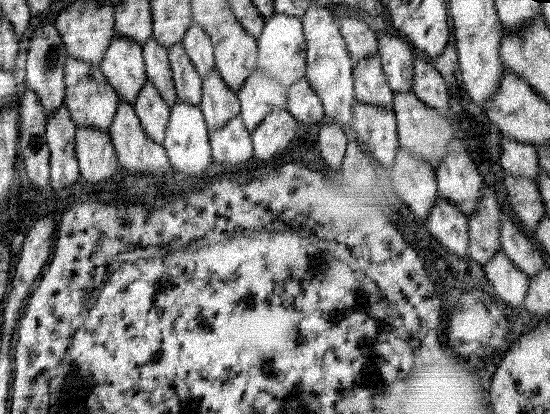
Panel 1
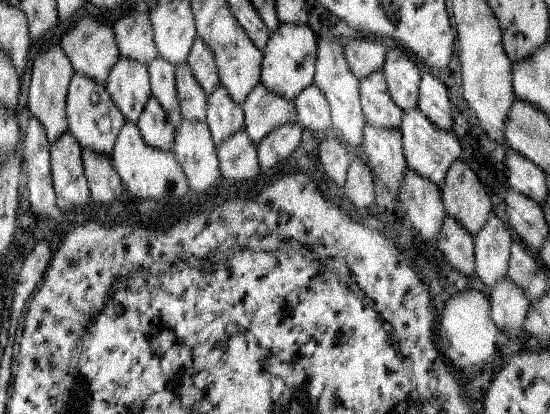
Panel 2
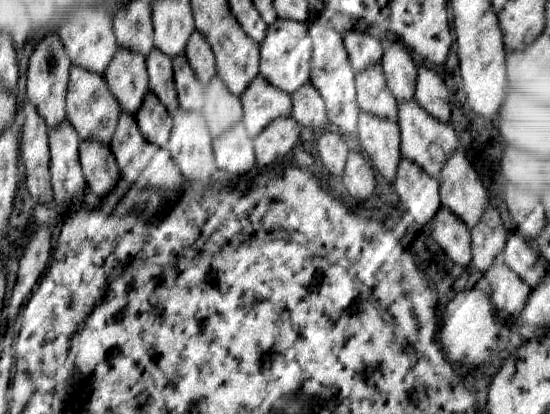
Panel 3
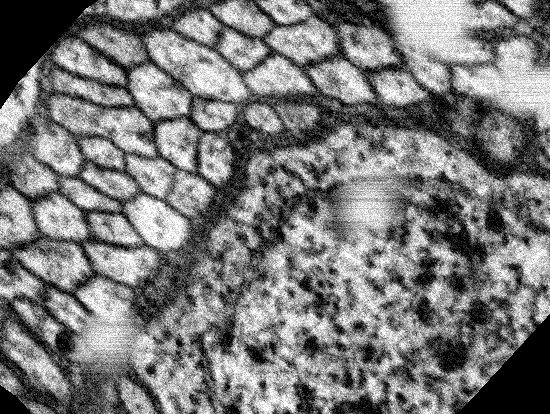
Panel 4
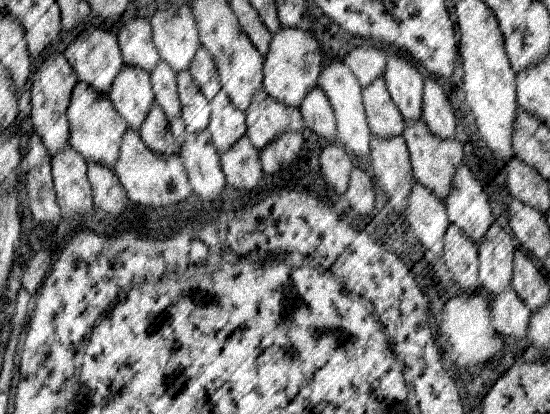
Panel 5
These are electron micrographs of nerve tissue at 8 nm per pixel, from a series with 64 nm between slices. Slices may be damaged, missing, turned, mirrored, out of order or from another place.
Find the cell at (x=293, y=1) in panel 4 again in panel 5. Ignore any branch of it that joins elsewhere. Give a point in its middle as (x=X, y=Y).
(x=436, y=110)

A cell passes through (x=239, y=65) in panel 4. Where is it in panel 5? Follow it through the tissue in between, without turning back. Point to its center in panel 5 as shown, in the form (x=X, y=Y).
(x=385, y=121)

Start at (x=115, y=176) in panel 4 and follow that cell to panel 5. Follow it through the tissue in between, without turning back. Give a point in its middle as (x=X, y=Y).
(x=195, y=107)

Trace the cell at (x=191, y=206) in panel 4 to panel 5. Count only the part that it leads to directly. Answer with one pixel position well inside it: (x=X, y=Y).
(x=241, y=165)

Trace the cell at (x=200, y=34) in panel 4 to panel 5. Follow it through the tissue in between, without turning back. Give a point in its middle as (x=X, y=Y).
(x=368, y=64)

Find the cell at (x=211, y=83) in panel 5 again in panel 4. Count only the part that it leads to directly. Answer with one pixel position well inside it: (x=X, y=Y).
(x=101, y=152)

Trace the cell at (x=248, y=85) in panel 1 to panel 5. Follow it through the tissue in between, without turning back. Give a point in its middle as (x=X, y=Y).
(x=266, y=119)

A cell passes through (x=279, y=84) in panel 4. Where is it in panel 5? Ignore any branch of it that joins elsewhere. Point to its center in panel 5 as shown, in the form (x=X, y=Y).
(x=391, y=160)

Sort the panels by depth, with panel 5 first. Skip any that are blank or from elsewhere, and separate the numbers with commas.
5, 2, 3, 1, 4

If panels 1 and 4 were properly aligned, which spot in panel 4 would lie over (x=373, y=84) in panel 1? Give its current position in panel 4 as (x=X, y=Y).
(x=251, y=52)

